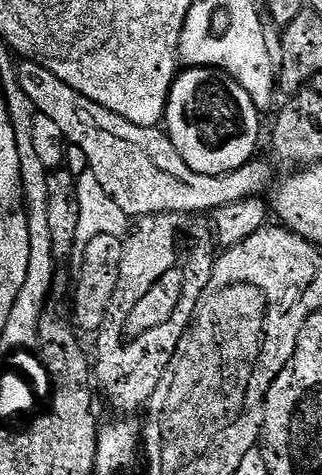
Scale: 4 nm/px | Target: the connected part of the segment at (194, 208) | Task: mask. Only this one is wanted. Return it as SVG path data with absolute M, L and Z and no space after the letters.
M22 61L16 70L20 87L34 102L35 112L52 117L67 144L84 149L96 181L104 185L104 193L128 216L213 213L229 203L261 196L270 183L270 167L259 161L248 162L227 175L196 173L188 169L184 157L176 153L165 130L132 125L132 121L104 109L104 105L96 105L96 101L60 81L60 77L44 69L44 65Z

